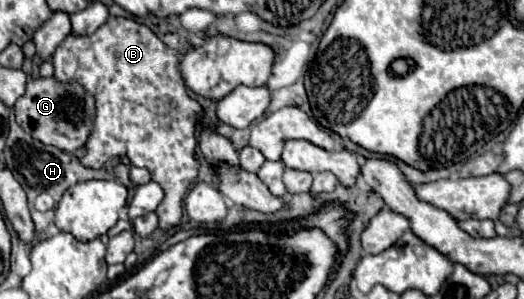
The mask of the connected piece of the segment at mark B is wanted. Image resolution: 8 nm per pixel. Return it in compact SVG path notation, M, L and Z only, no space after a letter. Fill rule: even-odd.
M111 16L95 34L91 36L73 36L69 34L53 52L55 78L57 80L75 80L83 84L97 100L97 116L93 132L85 144L87 154L83 164L89 168L101 168L109 156L121 156L123 148L133 166L149 168L153 180L163 186L165 198L157 208L159 226L171 228L181 222L183 200L189 188L197 178L197 160L195 160L195 126L203 118L203 108L191 100L185 92L185 82L179 72L179 56L169 54L167 46L145 26L129 18ZM67 64L77 64L75 72L67 70Z

